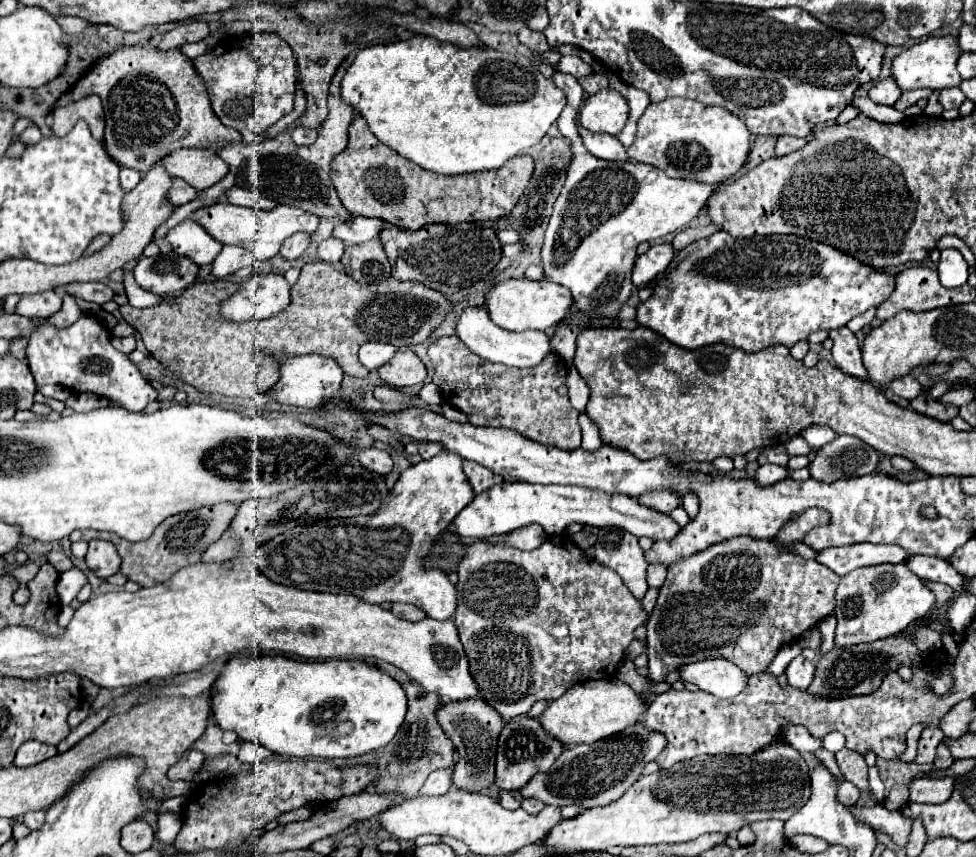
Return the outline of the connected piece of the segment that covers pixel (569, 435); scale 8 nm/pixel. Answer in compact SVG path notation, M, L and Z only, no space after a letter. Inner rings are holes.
M458 336L438 338L428 350L434 362L434 384L438 384L446 404L462 410L474 426L502 426L518 430L522 436L574 450L582 442L578 410L568 400L564 360L550 354L536 368L510 368L488 362L464 346Z

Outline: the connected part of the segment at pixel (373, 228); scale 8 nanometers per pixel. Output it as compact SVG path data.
M356 216L356 218L348 220L348 222L338 224L332 230L332 236L338 238L340 242L344 242L346 246L350 246L350 244L360 244L360 242L368 242L368 240L376 238L382 228L384 228L382 220Z

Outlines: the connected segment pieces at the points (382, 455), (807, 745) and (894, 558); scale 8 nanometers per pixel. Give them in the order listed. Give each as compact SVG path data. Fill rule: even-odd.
M366 446L366 448L360 448L358 452L358 462L374 472L374 474L380 474L380 476L388 476L392 472L392 458L388 452L384 450L378 450L374 446Z
M786 724L784 726L784 738L788 744L792 744L798 752L814 752L818 748L822 748L822 740L816 740L814 736L810 736L810 732L804 726L796 726L796 724Z
M850 544L850 546L838 546L838 548L824 548L816 554L814 560L834 570L838 576L846 576L848 572L864 566L874 564L902 564L908 558L904 548L900 546L886 546L886 544Z

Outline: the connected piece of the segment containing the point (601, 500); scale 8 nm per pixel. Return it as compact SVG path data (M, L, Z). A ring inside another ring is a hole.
M504 482L500 486L492 486L482 494L476 494L474 500L452 520L450 526L462 538L480 540L506 534L528 524L540 524L546 534L560 534L572 522L598 528L618 528L632 532L636 538L646 536L652 540L672 540L680 532L680 524L674 522L668 514L640 506L636 498L630 496L606 494L580 486L542 486L526 482Z

